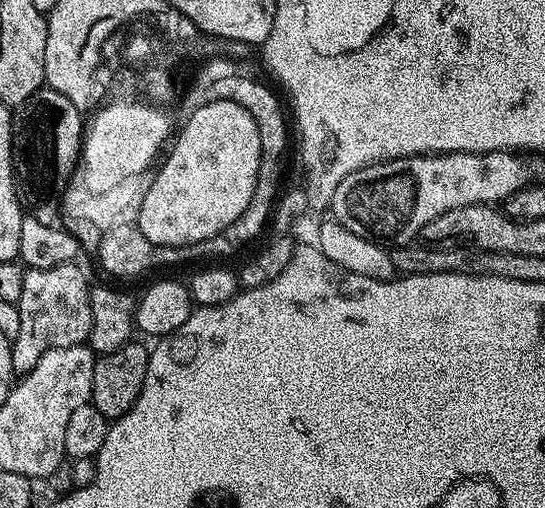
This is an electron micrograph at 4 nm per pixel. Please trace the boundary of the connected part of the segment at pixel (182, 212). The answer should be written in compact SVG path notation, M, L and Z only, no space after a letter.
M218 100L209 102L197 110L187 120L182 121L183 129L179 137L170 145L165 159L158 165L149 194L141 202L139 229L149 242L162 247L184 247L187 244L205 242L214 236L223 236L231 222L236 222L253 198L254 186L258 178L261 156L261 139L258 137L257 122L249 118L249 111L237 102Z

